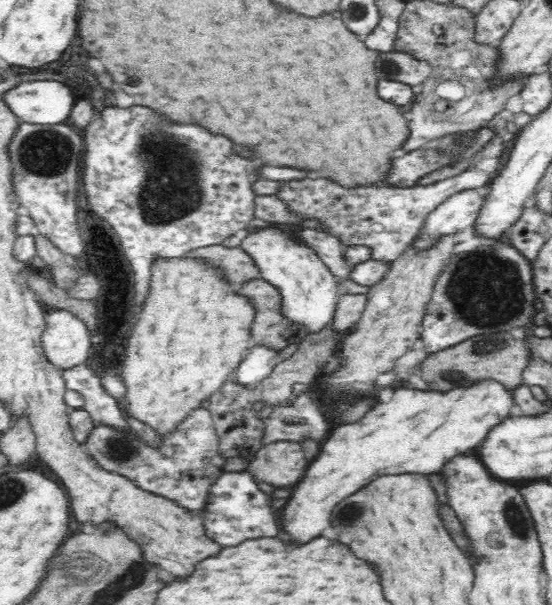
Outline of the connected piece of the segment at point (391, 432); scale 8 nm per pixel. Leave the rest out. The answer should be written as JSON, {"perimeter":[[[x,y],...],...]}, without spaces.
{"perimeter":[[[480,380],[480,383],[468,389],[458,387],[446,392],[420,391],[397,385],[386,398],[382,398],[382,403],[374,405],[374,408],[360,417],[358,423],[353,421],[351,425],[342,425],[332,431],[318,454],[310,460],[301,480],[290,491],[292,497],[288,497],[290,501],[282,511],[282,531],[288,537],[294,537],[294,541],[310,541],[310,537],[318,537],[318,533],[324,533],[324,529],[330,527],[334,507],[350,493],[362,489],[362,485],[366,485],[366,481],[370,481],[374,473],[438,473],[458,453],[467,453],[474,449],[474,445],[484,440],[495,425],[506,421],[514,403],[511,392],[496,380]]]}

